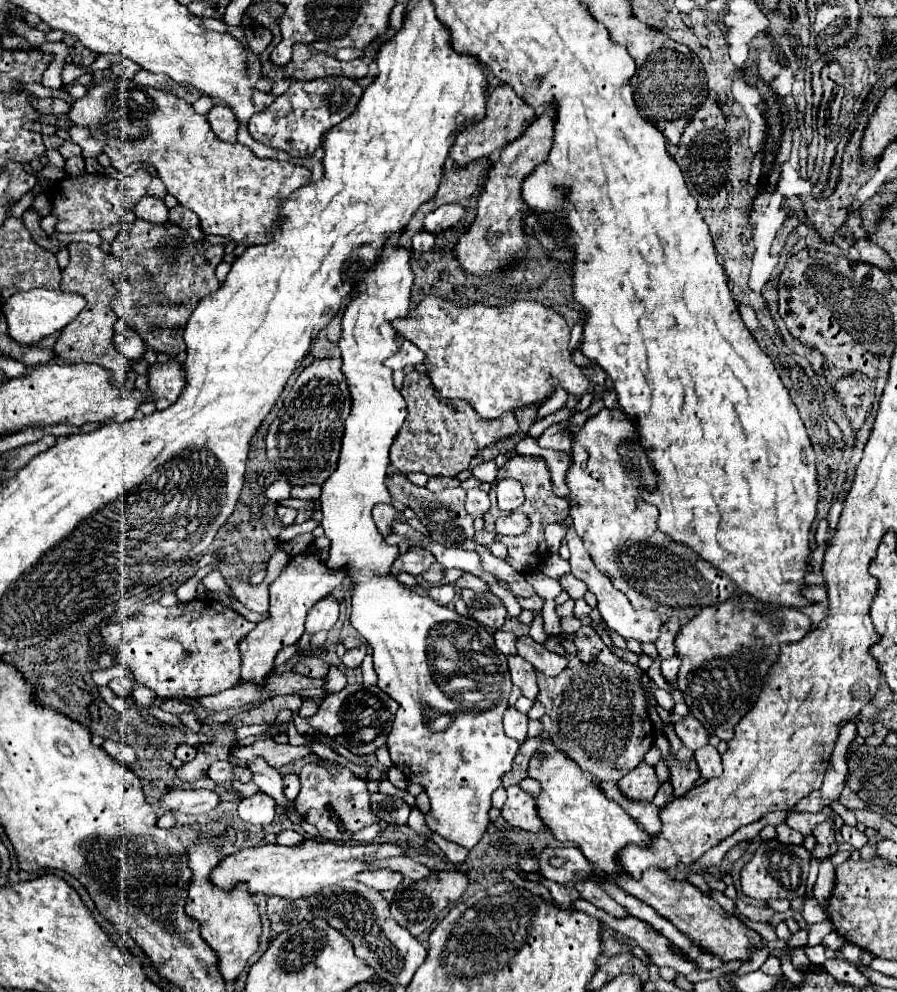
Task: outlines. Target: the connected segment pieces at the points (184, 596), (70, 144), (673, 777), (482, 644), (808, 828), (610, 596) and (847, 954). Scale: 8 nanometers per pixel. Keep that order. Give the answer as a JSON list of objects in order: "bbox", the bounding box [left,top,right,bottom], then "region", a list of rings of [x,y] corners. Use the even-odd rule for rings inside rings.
[{"bbox":[176,567,210,603],"region":[[[206,567],[206,569],[200,569],[192,579],[188,579],[186,583],[182,583],[182,585],[176,589],[178,601],[180,601],[180,603],[188,603],[188,601],[196,599],[196,585],[198,585],[198,581],[200,581],[204,575],[208,575],[208,573],[210,573],[208,567]]]},{"bbox":[58,141,82,159],"region":[[[64,141],[64,143],[58,147],[58,151],[60,151],[60,155],[62,155],[64,159],[68,159],[68,157],[74,157],[74,155],[82,155],[82,149],[80,149],[80,145],[76,145],[74,141]]]},{"bbox":[656,735,700,797],"region":[[[662,735],[656,737],[656,745],[662,749],[662,757],[668,761],[668,769],[670,769],[670,783],[674,787],[674,797],[682,797],[686,795],[692,787],[696,787],[696,781],[700,779],[700,771],[696,761],[690,763],[680,763],[670,755],[670,745],[666,743],[666,739],[662,739]]]},{"bbox":[320,247,520,849],"region":[[[396,247],[386,261],[378,259],[378,263],[372,269],[360,273],[360,277],[356,279],[358,283],[360,281],[366,283],[366,291],[348,303],[342,315],[342,335],[338,341],[344,361],[342,371],[348,379],[348,387],[352,395],[352,411],[344,425],[338,469],[322,485],[322,497],[320,497],[320,509],[324,515],[322,527],[326,531],[326,537],[332,541],[330,557],[326,559],[326,565],[332,569],[340,569],[344,565],[348,567],[348,573],[354,577],[356,587],[352,595],[350,623],[374,649],[374,671],[378,673],[378,687],[400,705],[392,723],[392,731],[386,741],[392,763],[406,775],[410,783],[420,783],[426,789],[432,803],[426,815],[428,827],[434,833],[442,835],[444,839],[454,841],[466,849],[472,849],[482,839],[490,823],[488,819],[488,811],[492,807],[490,795],[500,787],[502,775],[512,769],[512,761],[520,747],[520,743],[516,739],[510,739],[502,727],[502,715],[508,707],[512,681],[508,673],[506,655],[494,647],[490,635],[471,635],[468,631],[459,630],[456,634],[458,615],[454,611],[450,613],[446,611],[448,607],[434,603],[430,599],[422,599],[418,607],[418,593],[410,591],[396,577],[390,575],[390,567],[398,557],[398,547],[386,545],[384,537],[380,535],[380,531],[372,521],[372,507],[380,501],[390,501],[390,493],[384,483],[390,465],[388,451],[400,425],[406,419],[404,397],[400,395],[400,391],[396,391],[392,383],[392,369],[384,367],[382,361],[392,353],[400,351],[400,341],[398,341],[400,335],[390,323],[394,319],[404,319],[408,315],[410,287],[414,281],[410,269],[410,255],[406,249]],[[446,635],[456,636],[452,638],[452,643],[450,641],[446,643]]]},{"bbox":[786,811,833,835],"region":[[[790,811],[788,817],[786,817],[786,825],[792,827],[792,829],[796,829],[796,831],[800,831],[802,835],[808,835],[808,833],[812,833],[812,829],[816,825],[828,820],[828,818],[833,819],[831,816],[828,817],[822,812],[794,813],[794,811]]]},{"bbox":[566,529,662,643],"region":[[[568,529],[566,541],[568,541],[568,549],[570,549],[570,567],[572,567],[572,573],[574,573],[578,579],[582,579],[582,581],[588,585],[588,591],[592,591],[592,593],[598,597],[598,611],[600,611],[602,619],[604,619],[620,637],[624,637],[624,639],[632,637],[632,639],[636,639],[636,641],[640,641],[640,643],[652,643],[652,641],[658,637],[658,633],[660,633],[662,615],[660,615],[660,613],[652,613],[652,611],[644,611],[644,609],[634,609],[634,607],[630,605],[630,601],[628,601],[618,589],[614,589],[612,581],[610,581],[602,571],[596,569],[596,565],[594,565],[590,553],[584,549],[584,545],[582,545],[582,541],[580,541],[580,537],[576,535],[574,529]]]},{"bbox":[842,943,866,967],"region":[[[844,943],[842,955],[844,955],[846,961],[850,961],[850,963],[854,963],[854,965],[858,965],[858,967],[866,967],[866,965],[862,963],[862,959],[860,959],[860,955],[862,955],[862,949],[860,949],[860,947],[856,947],[856,945],[852,945],[852,943]]]}]

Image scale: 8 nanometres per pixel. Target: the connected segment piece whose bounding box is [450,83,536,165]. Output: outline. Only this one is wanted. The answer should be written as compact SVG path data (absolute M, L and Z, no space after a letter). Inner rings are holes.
M508 83L498 85L496 89L490 91L488 95L488 109L486 109L486 117L474 125L464 127L458 137L454 147L450 149L450 157L458 163L458 165L466 165L478 157L486 157L496 149L502 149L504 145L508 145L510 141L514 141L516 137L520 137L530 123L534 121L536 111L526 105L526 101L520 101L520 97L514 93L514 89Z

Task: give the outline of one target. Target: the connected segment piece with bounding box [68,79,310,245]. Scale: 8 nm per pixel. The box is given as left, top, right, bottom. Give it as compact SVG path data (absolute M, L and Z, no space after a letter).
M116 79L104 85L96 85L88 91L84 99L78 99L74 103L68 115L72 123L88 127L96 139L104 141L104 153L110 157L111 165L118 172L124 171L130 163L136 161L154 163L168 193L172 193L182 207L194 211L200 217L200 227L204 233L228 237L236 243L266 243L268 231L276 227L282 199L286 199L292 191L300 189L310 181L310 171L306 167L294 165L290 161L258 159L248 147L240 143L220 141L214 135L206 117L198 115L192 105L172 93L136 85L130 79Z

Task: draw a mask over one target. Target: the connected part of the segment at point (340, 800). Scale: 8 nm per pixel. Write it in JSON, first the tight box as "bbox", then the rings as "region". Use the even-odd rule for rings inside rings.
{"bbox":[296,763,380,841],"region":[[[310,763],[304,767],[300,779],[302,779],[302,787],[296,797],[296,809],[304,821],[308,821],[320,831],[322,837],[332,839],[332,841],[350,841],[350,837],[356,831],[380,821],[370,811],[370,793],[366,789],[366,781],[354,777],[346,767],[324,767],[318,763]],[[330,811],[336,811],[340,815],[346,827],[342,833],[330,821]]]}

